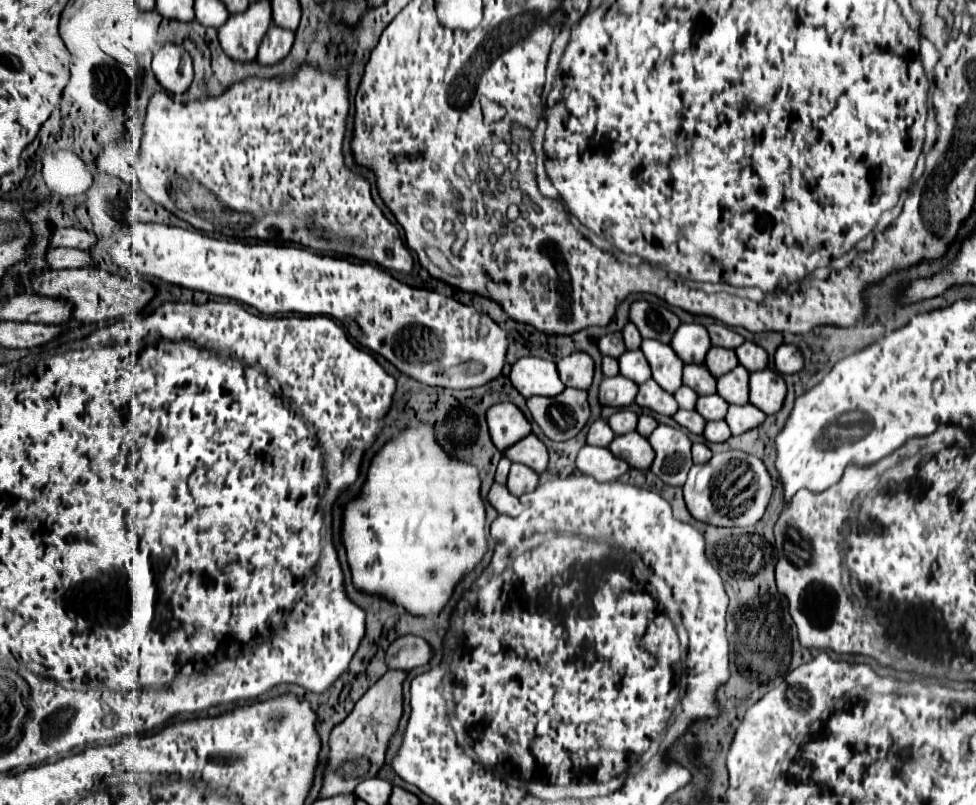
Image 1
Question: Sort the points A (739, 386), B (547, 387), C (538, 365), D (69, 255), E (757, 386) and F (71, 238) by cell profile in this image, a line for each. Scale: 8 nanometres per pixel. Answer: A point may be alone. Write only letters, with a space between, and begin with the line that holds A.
A
B C
D
E
F

